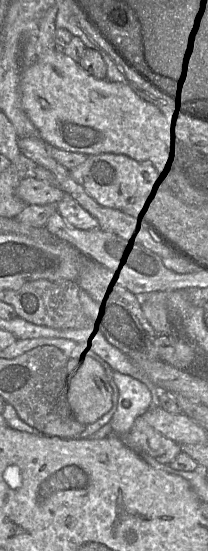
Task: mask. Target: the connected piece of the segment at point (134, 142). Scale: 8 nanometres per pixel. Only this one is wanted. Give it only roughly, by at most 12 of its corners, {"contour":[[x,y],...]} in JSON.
{"contour":[[56,49],[22,71],[47,146],[154,169],[184,143],[155,105]]}

